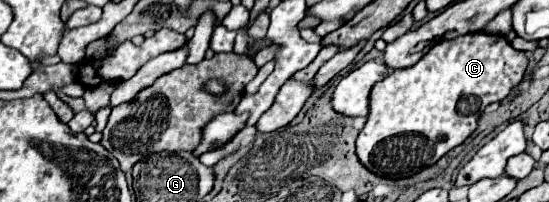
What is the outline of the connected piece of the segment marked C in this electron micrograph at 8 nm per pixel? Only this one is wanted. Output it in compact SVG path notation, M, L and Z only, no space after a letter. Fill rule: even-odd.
M468 33L464 37L458 37L458 39L452 39L452 41L442 41L438 45L434 45L416 65L408 67L408 69L398 69L398 71L392 71L386 79L382 79L378 85L374 85L372 93L370 93L370 111L368 111L368 119L366 119L366 125L364 129L360 131L358 139L356 139L356 157L358 161L370 169L374 175L380 175L380 177L388 177L388 179L402 179L402 177L410 177L414 173L418 173L420 169L424 167L430 167L434 165L442 155L446 155L448 151L452 151L454 147L458 147L460 143L464 143L468 139L468 135L472 135L472 131L476 129L476 123L482 115L482 111L494 103L494 101L502 101L504 97L510 95L510 91L522 81L524 77L524 71L526 71L526 65L528 65L528 57L524 51L516 51L512 49L512 45L502 37L502 35L488 35L488 33Z

